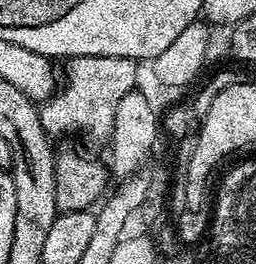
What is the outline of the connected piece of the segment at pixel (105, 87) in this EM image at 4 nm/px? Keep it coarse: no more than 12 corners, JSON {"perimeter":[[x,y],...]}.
{"perimeter":[[66,60],[67,76],[38,108],[51,137],[110,136],[136,60]]}

